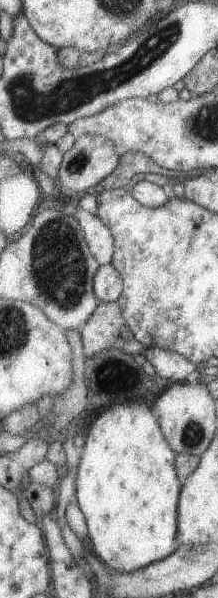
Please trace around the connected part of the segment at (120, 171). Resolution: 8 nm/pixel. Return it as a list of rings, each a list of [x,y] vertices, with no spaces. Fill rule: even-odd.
[[[140,152],[124,154],[117,170],[101,181],[102,189],[124,188],[138,173],[152,173],[152,161],[152,158]]]

